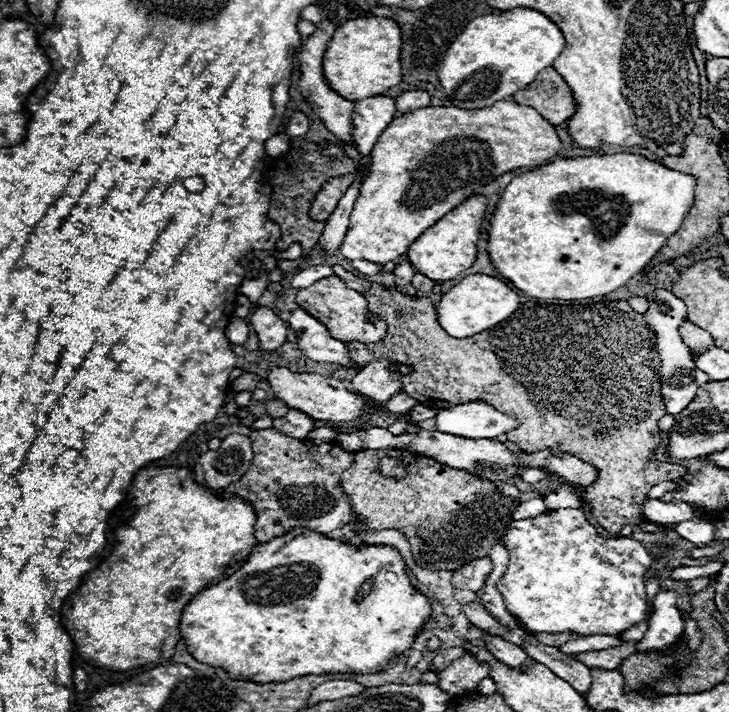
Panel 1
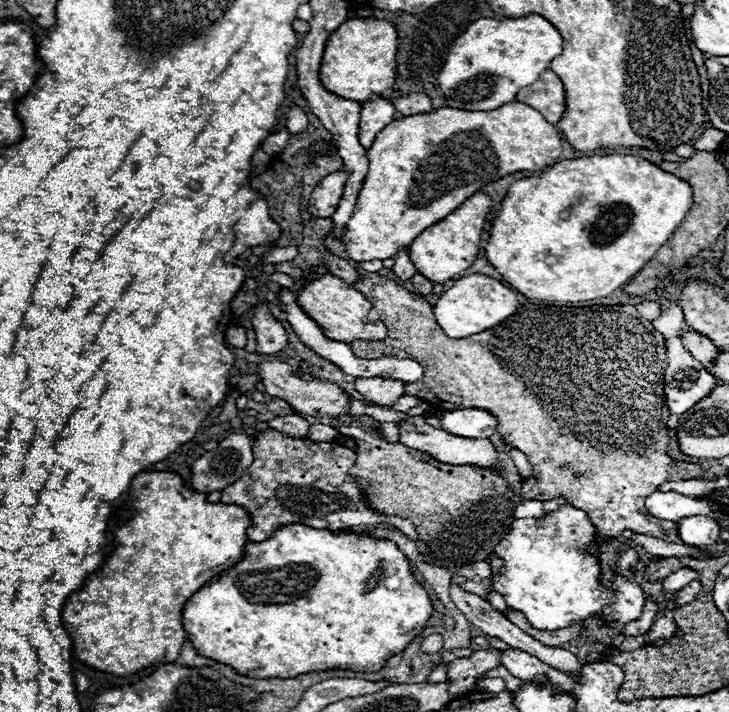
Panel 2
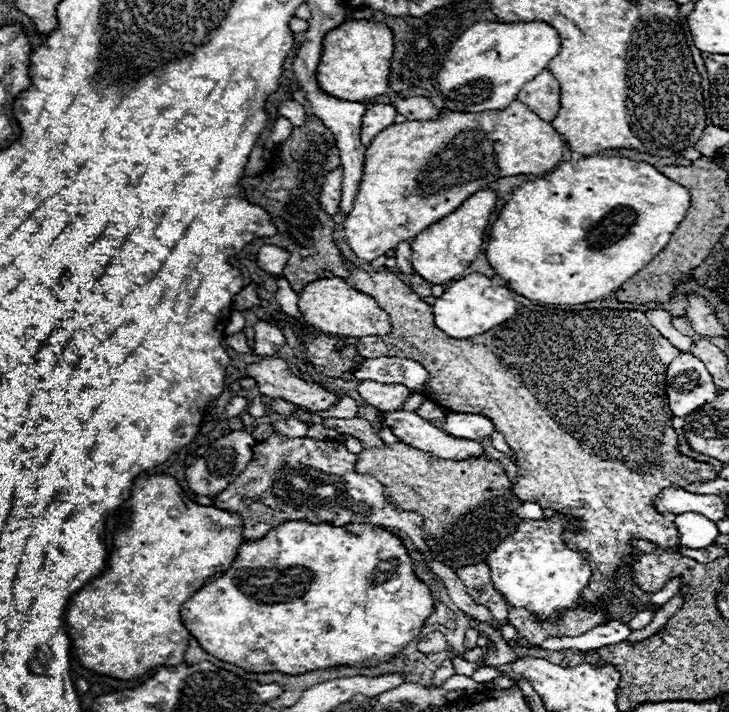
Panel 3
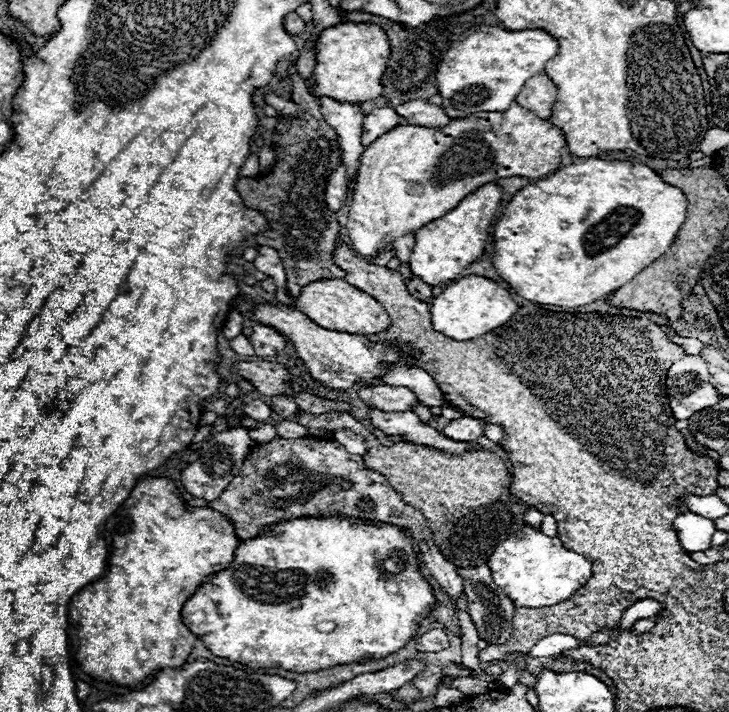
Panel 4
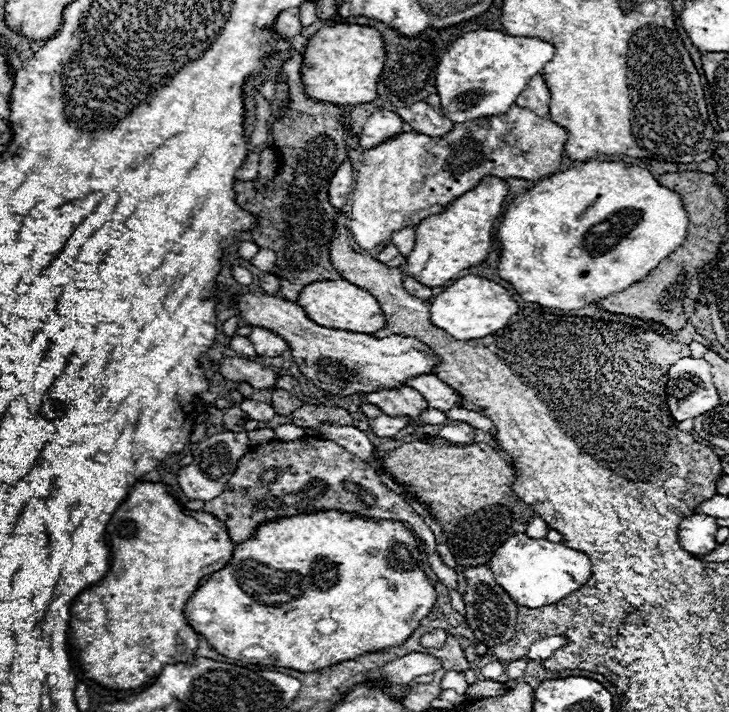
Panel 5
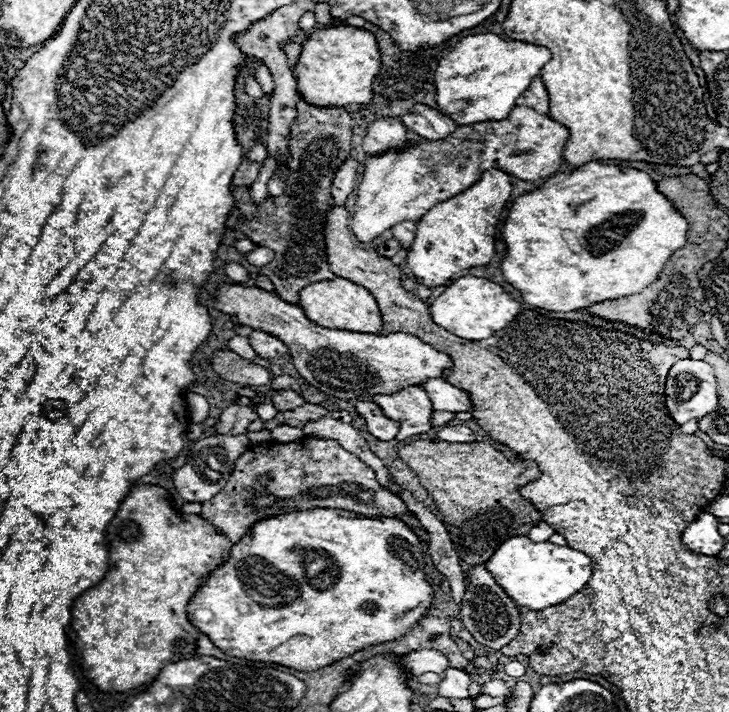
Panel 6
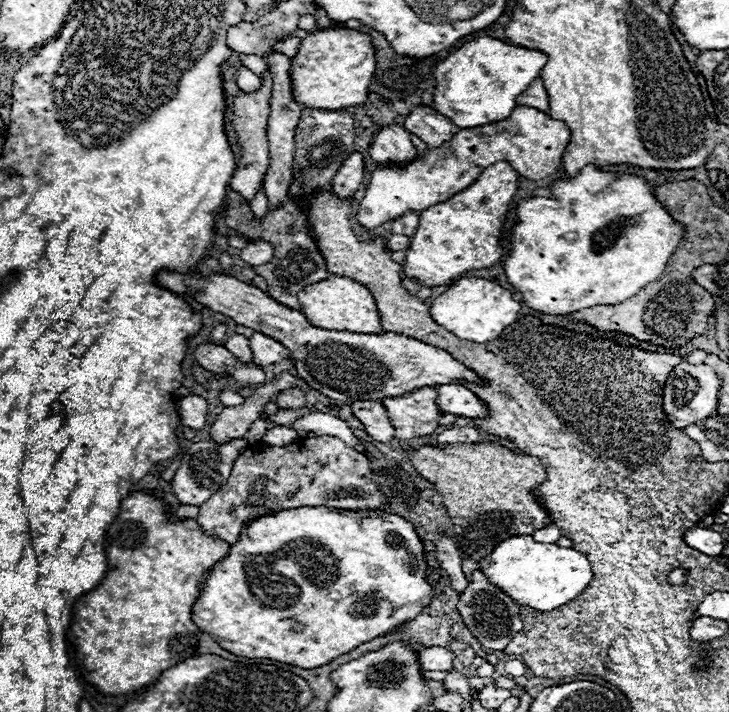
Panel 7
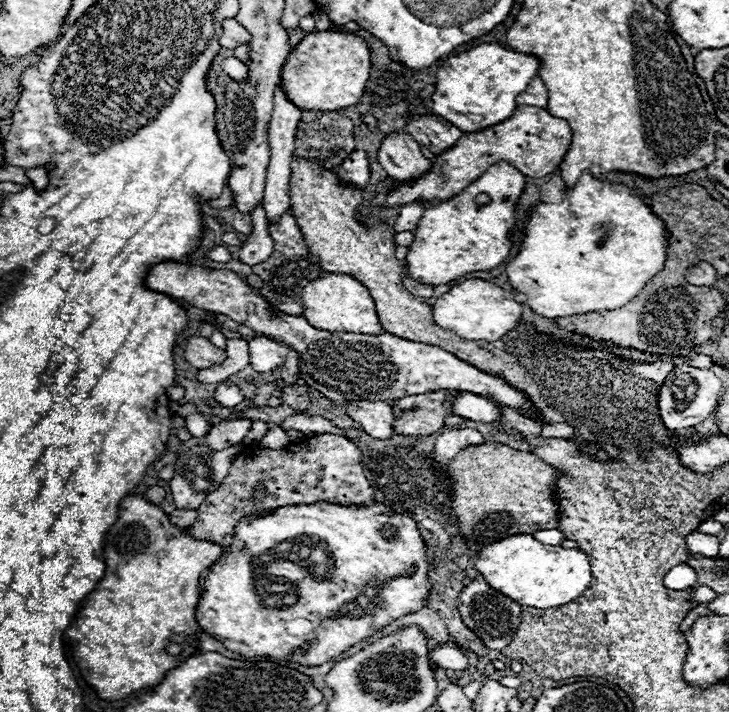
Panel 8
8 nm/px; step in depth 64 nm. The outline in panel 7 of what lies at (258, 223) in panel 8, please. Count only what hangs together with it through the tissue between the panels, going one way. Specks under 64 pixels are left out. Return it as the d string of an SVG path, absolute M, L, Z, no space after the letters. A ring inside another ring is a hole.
M260 186L260 190L258 190L258 194L254 196L254 200L250 202L250 208L252 208L252 212L256 214L256 220L262 220L264 216L266 216L266 208L268 206L268 200L266 200L266 194L264 194L264 188ZM250 240L248 246L240 250L240 258L242 258L244 262L248 262L250 266L266 264L268 260L272 260L272 256L274 256L272 244L262 242L262 240Z

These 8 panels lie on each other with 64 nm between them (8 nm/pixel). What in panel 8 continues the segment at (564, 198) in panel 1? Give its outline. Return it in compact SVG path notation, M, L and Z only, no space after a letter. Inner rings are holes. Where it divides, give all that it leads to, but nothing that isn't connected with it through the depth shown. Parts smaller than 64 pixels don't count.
M584 172L574 188L566 188L560 204L540 204L524 228L520 252L508 262L506 274L518 292L526 294L526 306L544 318L564 318L588 312L616 310L628 304L644 284L654 278L666 260L666 228L634 192L620 182L596 180Z

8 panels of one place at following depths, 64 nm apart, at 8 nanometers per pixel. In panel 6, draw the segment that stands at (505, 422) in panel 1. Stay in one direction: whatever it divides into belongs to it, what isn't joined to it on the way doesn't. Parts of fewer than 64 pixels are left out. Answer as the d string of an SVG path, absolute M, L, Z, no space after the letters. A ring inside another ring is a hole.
M444 426L438 432L436 440L446 440L446 442L476 442L476 434L466 428L466 426Z

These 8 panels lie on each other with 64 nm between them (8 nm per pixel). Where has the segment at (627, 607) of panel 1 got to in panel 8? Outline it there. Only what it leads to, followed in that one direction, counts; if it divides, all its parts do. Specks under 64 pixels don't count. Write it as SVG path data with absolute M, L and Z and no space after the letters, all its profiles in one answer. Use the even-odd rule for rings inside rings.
M532 534L508 536L496 544L486 546L476 556L476 570L486 582L504 596L532 608L556 608L578 598L590 584L590 560L580 548L544 546Z

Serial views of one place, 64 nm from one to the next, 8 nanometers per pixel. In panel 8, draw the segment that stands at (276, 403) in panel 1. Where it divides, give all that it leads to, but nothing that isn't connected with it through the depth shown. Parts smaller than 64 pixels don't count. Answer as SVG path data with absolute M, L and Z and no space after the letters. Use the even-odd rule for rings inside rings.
M298 384L284 386L284 388L282 388L282 400L284 400L284 404L288 404L290 408L294 408L296 412L304 412L304 410L310 406L308 388L306 388L306 386L298 386Z

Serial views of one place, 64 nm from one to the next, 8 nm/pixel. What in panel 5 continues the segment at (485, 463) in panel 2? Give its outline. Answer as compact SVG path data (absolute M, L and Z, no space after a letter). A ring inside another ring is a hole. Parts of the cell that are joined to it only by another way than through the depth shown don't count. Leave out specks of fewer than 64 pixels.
M362 404L360 410L368 418L370 430L380 438L394 438L396 432L400 432L408 424L406 416L386 416L380 408L372 404Z

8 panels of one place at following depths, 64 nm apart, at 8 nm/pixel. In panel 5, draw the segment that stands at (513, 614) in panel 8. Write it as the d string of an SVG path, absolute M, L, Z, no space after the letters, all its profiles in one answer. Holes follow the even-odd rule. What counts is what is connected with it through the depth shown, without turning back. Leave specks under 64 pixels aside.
M474 566L466 568L462 572L466 588L464 588L464 602L466 602L466 622L476 636L478 642L486 644L488 648L500 646L516 634L516 616L518 606L512 602L512 598L496 584L494 574L486 566Z

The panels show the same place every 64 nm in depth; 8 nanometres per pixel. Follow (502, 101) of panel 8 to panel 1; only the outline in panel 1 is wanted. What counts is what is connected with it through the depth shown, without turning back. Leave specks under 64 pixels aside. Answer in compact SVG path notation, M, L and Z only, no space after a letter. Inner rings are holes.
M516 8L478 16L466 24L464 32L446 50L438 66L438 78L452 106L466 110L488 108L500 100L510 100L520 88L532 84L538 72L552 66L564 44L560 28L538 10Z

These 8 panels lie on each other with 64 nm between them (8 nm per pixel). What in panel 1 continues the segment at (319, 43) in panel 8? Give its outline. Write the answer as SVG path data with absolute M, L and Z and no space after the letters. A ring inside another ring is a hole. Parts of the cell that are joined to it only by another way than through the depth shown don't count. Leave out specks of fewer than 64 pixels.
M356 18L346 20L334 30L326 46L322 74L330 88L346 100L362 100L378 96L402 80L400 72L400 28L392 18Z

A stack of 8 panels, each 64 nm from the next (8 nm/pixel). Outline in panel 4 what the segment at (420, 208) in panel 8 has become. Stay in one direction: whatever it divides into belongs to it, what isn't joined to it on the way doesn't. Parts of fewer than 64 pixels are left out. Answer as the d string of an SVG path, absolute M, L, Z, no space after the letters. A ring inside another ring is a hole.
M410 232L408 236L400 236L400 240L394 240L392 242L392 248L396 252L396 256L402 260L402 262L408 262L410 254L412 254L412 248L414 248L414 234Z

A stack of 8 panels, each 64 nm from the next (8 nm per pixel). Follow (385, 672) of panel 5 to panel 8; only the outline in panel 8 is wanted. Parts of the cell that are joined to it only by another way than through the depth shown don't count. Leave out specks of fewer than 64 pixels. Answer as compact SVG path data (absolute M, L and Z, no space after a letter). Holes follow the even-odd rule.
M440 646L436 650L430 652L430 662L432 666L438 666L438 668L452 668L452 670L468 670L470 664L468 664L468 658L462 654L460 648L456 646Z

